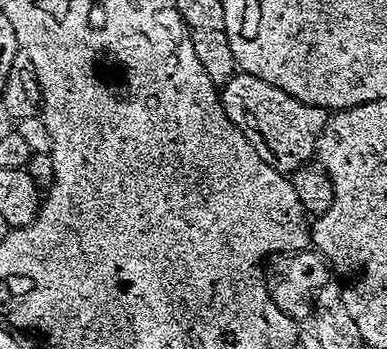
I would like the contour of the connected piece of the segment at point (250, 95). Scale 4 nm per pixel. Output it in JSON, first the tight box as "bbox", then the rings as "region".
{"bbox":[219,72,321,171],"region":[[[242,72],[236,75],[226,82],[224,88],[222,85],[219,92],[225,114],[242,131],[247,132],[249,129],[263,140],[262,145],[265,148],[267,146],[270,151],[268,153],[271,155],[272,163],[281,171],[285,168],[285,158],[281,158],[281,152],[287,152],[283,148],[301,148],[301,118],[321,118],[320,107],[298,101],[296,97],[282,92],[281,88],[266,83],[260,77]]]}

